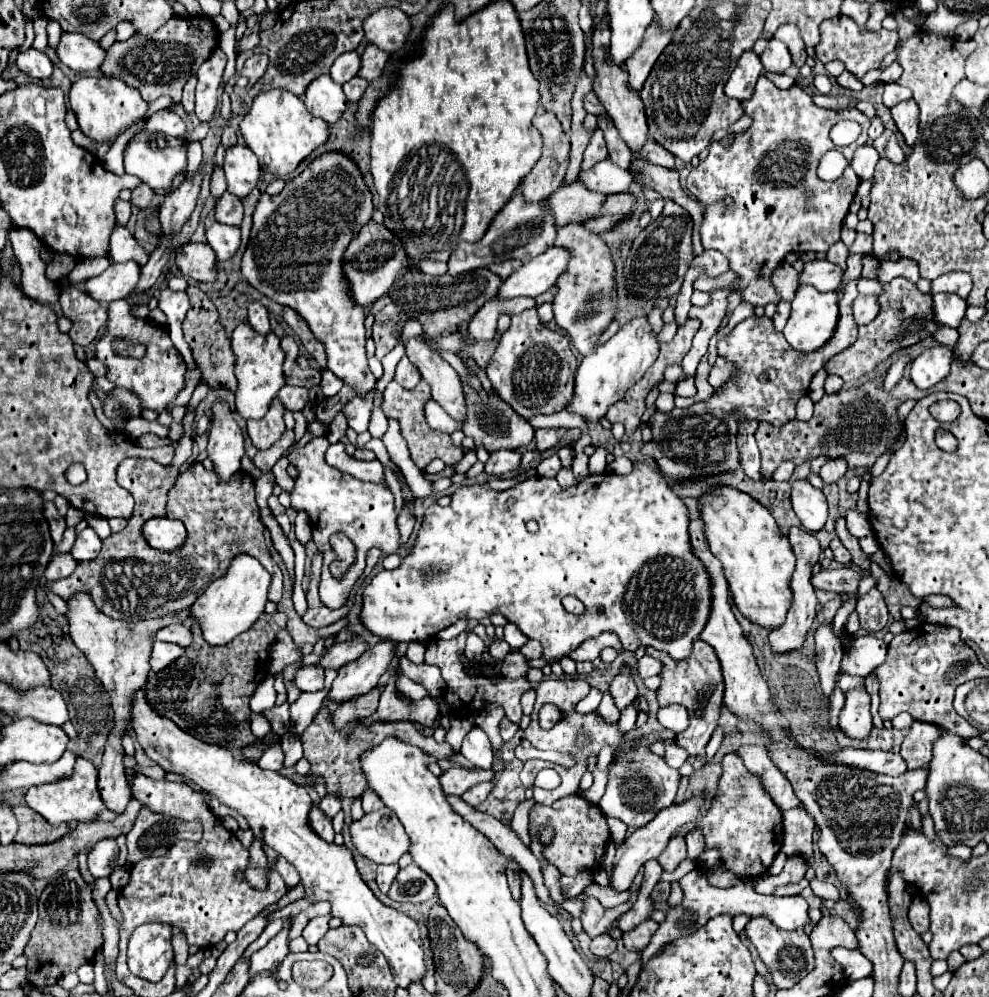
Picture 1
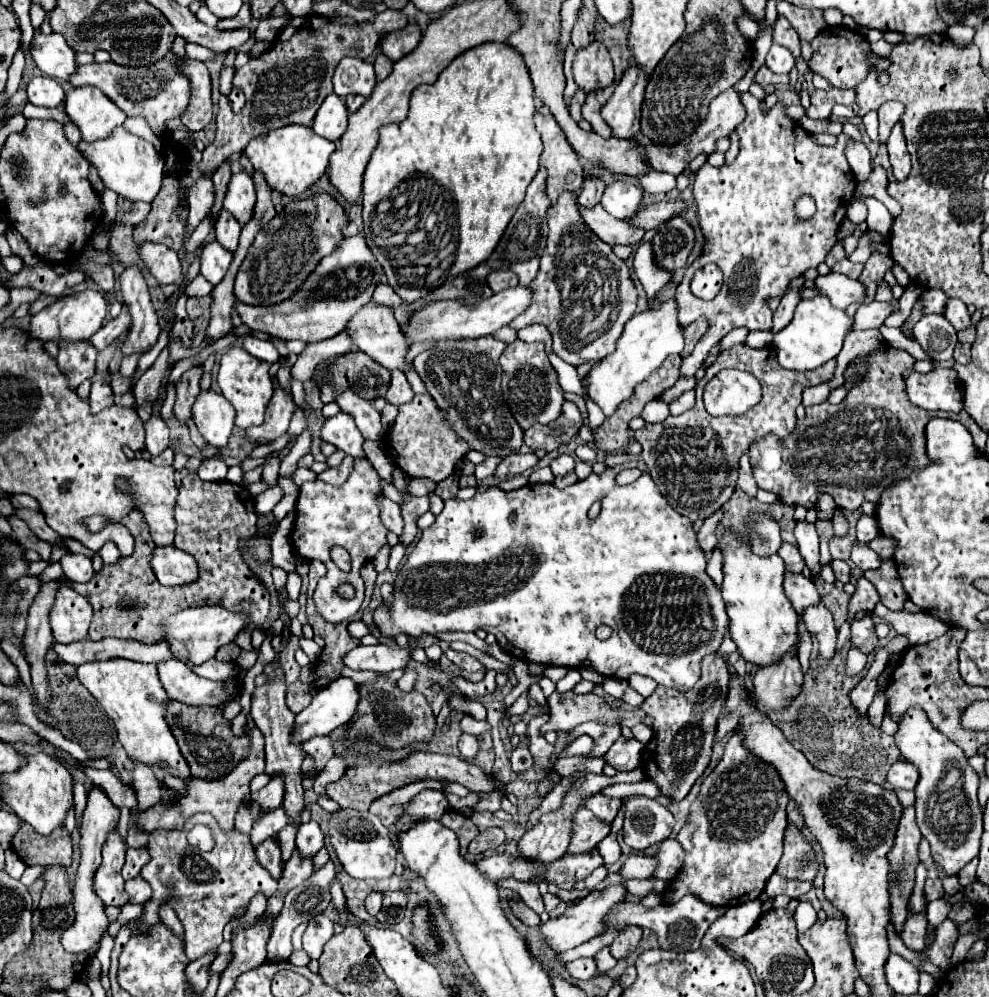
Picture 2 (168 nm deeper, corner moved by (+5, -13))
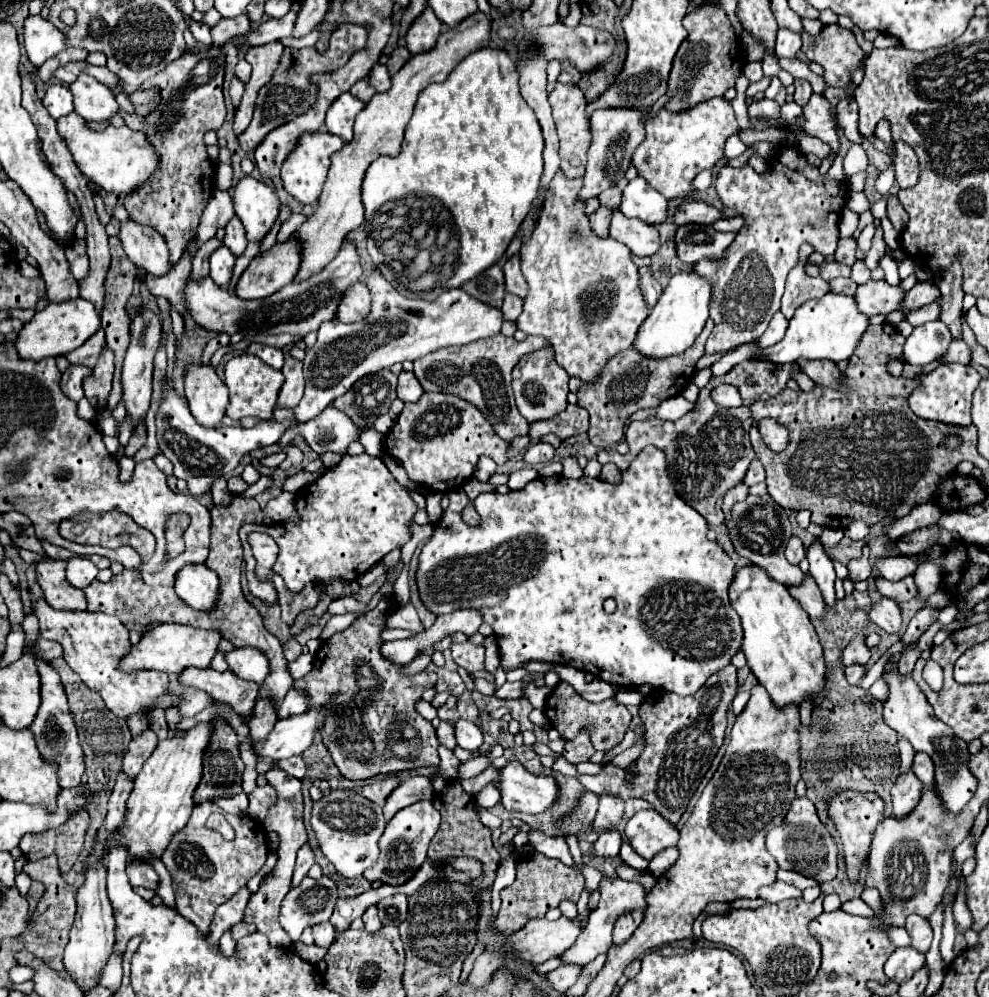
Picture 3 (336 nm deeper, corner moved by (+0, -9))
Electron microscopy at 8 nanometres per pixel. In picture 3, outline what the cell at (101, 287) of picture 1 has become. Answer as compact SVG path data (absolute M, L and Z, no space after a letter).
M73 298L63 302L49 302L47 308L35 312L31 322L23 324L19 336L17 336L17 352L21 358L39 360L39 358L51 358L59 354L69 354L77 346L81 346L89 336L93 336L101 328L101 314L95 308L93 302L85 298Z

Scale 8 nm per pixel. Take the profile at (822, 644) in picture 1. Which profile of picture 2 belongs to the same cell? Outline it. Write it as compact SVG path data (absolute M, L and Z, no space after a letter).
M818 602L816 606L808 606L808 610L804 610L802 620L806 624L806 630L814 632L814 636L818 638L820 654L824 658L832 658L836 652L836 626L830 610L822 602Z

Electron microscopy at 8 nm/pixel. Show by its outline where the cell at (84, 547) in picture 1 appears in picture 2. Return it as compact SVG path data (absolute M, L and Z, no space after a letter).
M66 554L60 558L64 576L72 582L90 582L94 576L92 560L84 554Z

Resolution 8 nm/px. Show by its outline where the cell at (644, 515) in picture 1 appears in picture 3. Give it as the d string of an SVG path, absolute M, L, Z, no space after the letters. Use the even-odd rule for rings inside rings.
M645 446L645 450L637 454L631 466L625 472L621 472L621 482L615 486L611 486L609 482L601 478L587 478L587 476L581 476L577 480L569 480L563 476L551 476L551 478L539 476L533 482L529 482L525 488L515 490L515 492L507 492L507 494L485 492L485 494L479 494L473 502L475 510L481 516L481 526L477 528L467 528L467 524L461 520L461 510L469 504L465 490L459 488L459 490L449 492L447 494L449 508L443 512L441 520L435 524L435 532L431 540L423 546L419 554L419 568L417 568L415 580L417 580L421 602L435 616L451 614L463 608L479 610L483 614L483 622L487 622L493 628L501 654L505 658L511 658L511 660L501 662L505 672L517 668L521 662L541 660L549 664L565 664L565 666L573 666L583 672L591 672L593 676L603 678L615 686L651 684L653 688L663 688L679 696L695 694L705 684L705 680L713 672L721 670L721 666L729 664L731 656L741 648L743 630L739 624L739 616L733 610L729 596L727 596L727 588L735 574L735 562L723 552L723 548L717 542L707 540L709 526L705 518L697 514L697 510L689 508L681 498L677 498L673 484L665 470L667 470L665 454L661 454L661 450L657 450L655 446ZM607 596L615 596L617 600L617 610L613 614L605 614L603 610L603 600Z

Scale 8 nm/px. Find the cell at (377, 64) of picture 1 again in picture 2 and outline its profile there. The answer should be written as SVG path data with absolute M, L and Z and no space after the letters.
M380 54L378 58L376 58L376 62L374 62L374 68L376 68L376 78L378 80L384 80L390 72L392 72L392 60L390 58L386 58L384 54Z

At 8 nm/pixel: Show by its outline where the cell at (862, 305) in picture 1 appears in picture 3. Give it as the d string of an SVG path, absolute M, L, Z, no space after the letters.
M919 282L919 284L915 284L909 292L905 292L899 310L901 310L903 314L907 314L907 312L911 312L911 310L917 310L917 308L921 308L923 304L933 302L933 298L937 298L937 294L939 294L939 288L937 288L935 284Z

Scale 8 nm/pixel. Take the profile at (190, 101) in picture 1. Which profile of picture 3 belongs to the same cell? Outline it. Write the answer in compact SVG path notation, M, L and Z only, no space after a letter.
M247 14L237 18L221 18L219 24L211 28L213 46L207 50L207 54L211 56L199 60L209 64L209 72L203 72L203 76L189 76L189 72L193 70L189 68L189 52L185 52L181 58L169 62L165 70L157 74L161 104L155 112L151 112L149 116L131 116L121 110L125 124L133 130L145 132L149 142L153 142L153 146L157 146L157 152L161 154L161 170L157 170L157 178L153 178L153 182L149 182L149 186L143 186L137 194L129 194L125 198L125 208L137 224L147 224L155 228L167 240L173 264L181 258L189 238L197 232L201 214L213 192L211 182L215 166L207 156L203 134L207 130L217 130L225 120L225 104L221 94L225 58L219 48L227 44L229 38L235 38L237 34L245 34L249 30L251 20Z

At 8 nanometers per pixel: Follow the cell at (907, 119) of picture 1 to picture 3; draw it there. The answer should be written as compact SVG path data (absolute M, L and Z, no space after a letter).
M903 140L895 142L897 148L897 160L895 160L895 178L901 188L911 188L917 184L919 176L919 166L917 166L917 156L909 144Z

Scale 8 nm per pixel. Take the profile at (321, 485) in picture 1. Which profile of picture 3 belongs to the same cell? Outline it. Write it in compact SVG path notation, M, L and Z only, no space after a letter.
M345 454L343 460L327 470L317 482L303 486L295 494L295 506L301 514L301 522L277 522L273 526L261 524L245 524L239 530L241 544L245 550L247 564L247 580L253 596L275 602L277 592L271 580L259 580L255 574L255 558L251 546L247 544L249 532L269 534L277 546L279 556L273 566L273 572L283 576L285 586L293 592L303 590L309 582L323 582L327 578L343 576L345 580L355 580L365 574L371 566L383 560L393 548L403 546L411 534L407 530L407 522L411 522L417 506L409 498L409 494L401 488L401 484L393 478L389 468L381 458L359 454Z

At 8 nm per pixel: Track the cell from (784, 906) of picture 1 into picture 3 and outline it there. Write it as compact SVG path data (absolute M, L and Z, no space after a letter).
M603 878L601 884L599 884L599 890L601 890L599 906L597 906L597 910L593 910L593 914L589 914L589 920L587 920L585 930L581 932L581 938L577 938L577 942L563 954L565 964L581 964L583 966L583 964L589 964L597 954L605 954L611 946L611 932L613 932L617 918L631 912L631 910L645 912L645 908L647 908L645 906L644 888L637 882Z

